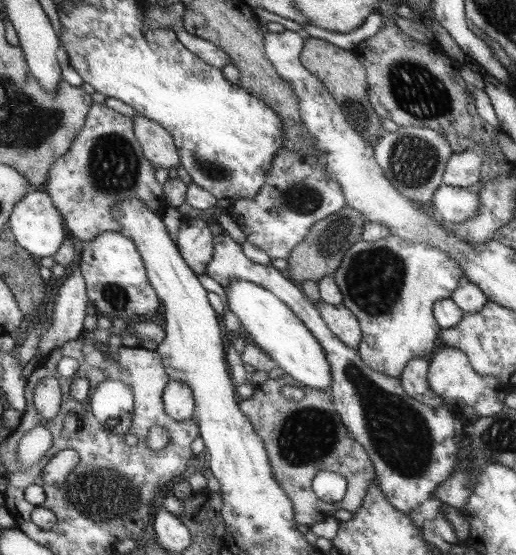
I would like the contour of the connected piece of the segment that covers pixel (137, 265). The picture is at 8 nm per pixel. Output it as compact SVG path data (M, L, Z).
M106 231L97 235L93 241L84 242L81 249L79 271L86 279L88 298L91 300L91 304L96 307L97 311L109 318L141 319L155 314L159 307L160 298L148 279L147 269L144 267L143 257L140 255L137 243L121 232Z

